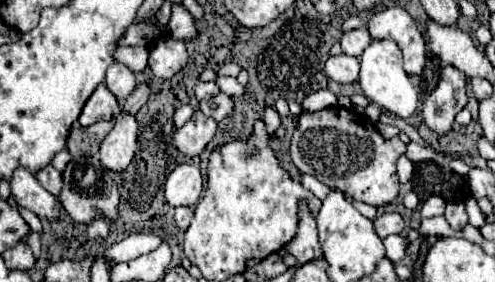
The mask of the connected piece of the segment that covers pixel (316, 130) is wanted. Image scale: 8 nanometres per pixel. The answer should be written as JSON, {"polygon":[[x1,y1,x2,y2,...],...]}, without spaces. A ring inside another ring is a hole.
{"polygon":[[331,106,313,114,303,112,295,126,289,152,299,172,307,172,319,182,343,190,359,202,387,206,399,194,401,182,397,178,395,162,405,154,405,144,399,138,385,140,365,114,341,106]]}

